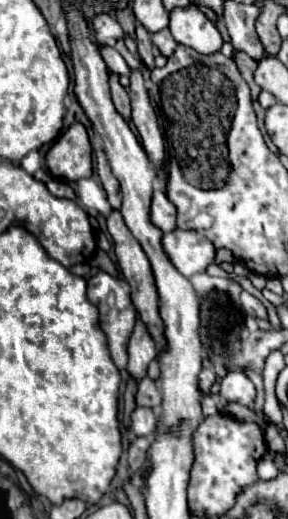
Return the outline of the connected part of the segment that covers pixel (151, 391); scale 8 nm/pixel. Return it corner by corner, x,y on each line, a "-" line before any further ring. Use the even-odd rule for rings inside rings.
144,376
138,384
138,394
136,394
136,404
138,406
148,406
148,408
158,408
162,404
162,394
156,386
154,380
150,380
148,376

